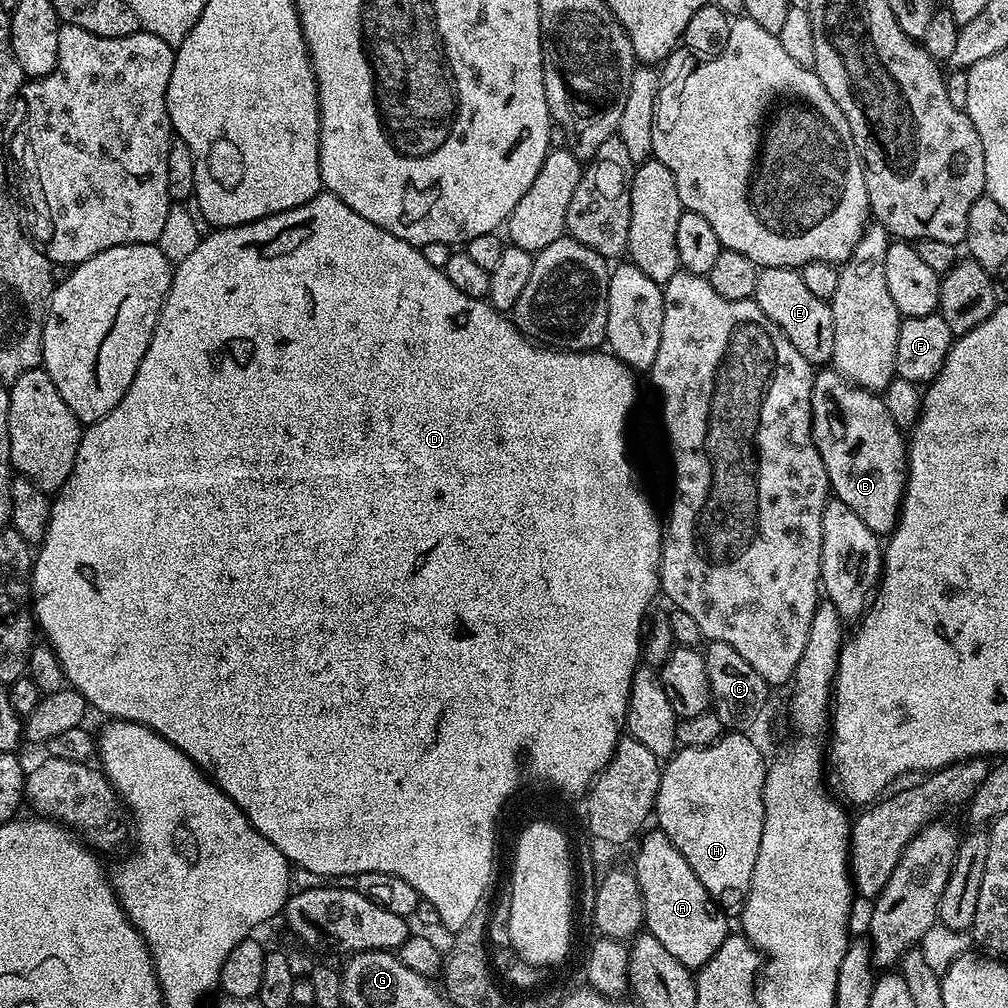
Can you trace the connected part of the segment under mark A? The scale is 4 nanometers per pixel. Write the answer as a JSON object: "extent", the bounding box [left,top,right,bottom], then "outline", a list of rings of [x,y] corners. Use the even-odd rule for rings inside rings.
{"extent":[634,830,730,970],"outline":[[[659,830],[645,831],[639,837],[640,853],[636,856],[634,875],[644,907],[644,928],[666,951],[674,954],[682,966],[698,970],[714,956],[714,950],[730,935],[729,917],[710,898],[706,886],[698,882],[698,874],[690,870],[690,862],[678,854],[678,850]]]}

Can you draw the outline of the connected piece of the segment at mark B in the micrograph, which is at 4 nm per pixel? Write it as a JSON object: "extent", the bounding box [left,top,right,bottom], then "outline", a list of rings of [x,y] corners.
{"extent":[810,370,908,533],"outline":[[[835,370],[813,375],[810,406],[812,441],[826,466],[831,495],[846,502],[872,532],[891,533],[908,486],[905,433],[890,418],[890,410],[877,393],[858,387]]]}

